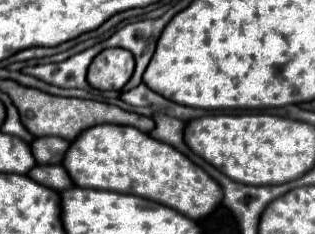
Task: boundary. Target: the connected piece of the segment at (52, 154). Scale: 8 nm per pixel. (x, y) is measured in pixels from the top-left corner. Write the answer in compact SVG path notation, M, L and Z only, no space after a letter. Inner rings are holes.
M37 137L31 147L33 157L39 165L59 165L63 161L65 151L69 149L69 141L61 137Z

